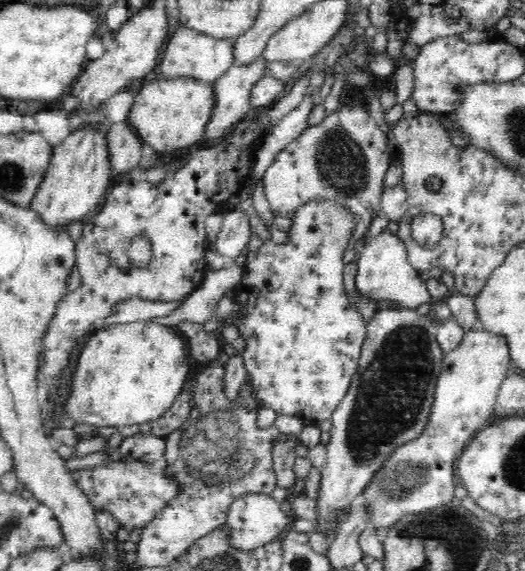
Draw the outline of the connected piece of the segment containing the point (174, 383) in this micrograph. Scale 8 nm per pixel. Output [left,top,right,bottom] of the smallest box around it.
[64,321,190,428]

